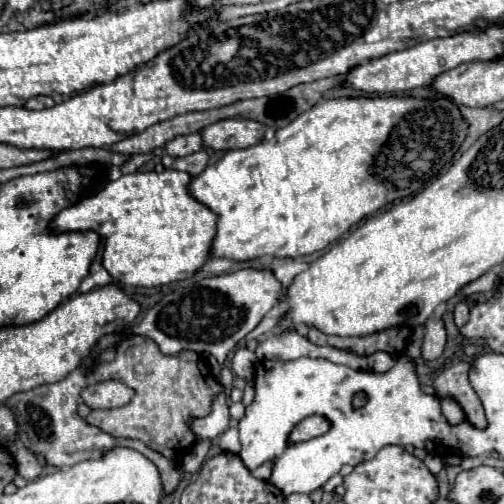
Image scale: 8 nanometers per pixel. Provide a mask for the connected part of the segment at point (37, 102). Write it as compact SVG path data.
M31 97L31 99L25 103L27 109L45 109L45 107L53 107L53 105L55 105L53 97Z

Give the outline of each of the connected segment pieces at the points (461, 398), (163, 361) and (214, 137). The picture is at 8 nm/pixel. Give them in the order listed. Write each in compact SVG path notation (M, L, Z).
M461 361L461 363L453 365L451 369L441 371L437 375L437 379L433 381L433 387L435 387L437 397L455 399L461 405L461 409L465 411L465 417L473 427L477 427L477 429L487 427L481 401L469 383L469 363Z
M127 337L117 347L117 357L111 363L99 363L93 373L95 381L121 379L135 389L135 397L129 405L119 409L95 409L87 415L87 423L103 429L113 437L133 437L145 441L151 449L163 453L175 463L193 447L195 437L187 429L189 417L203 417L211 411L215 395L223 391L223 385L211 375L203 357L185 351L177 359L161 355L157 345L149 337Z
M223 119L213 123L211 127L203 127L199 131L203 145L215 151L229 151L229 149L245 149L263 139L265 125L251 121L251 119Z

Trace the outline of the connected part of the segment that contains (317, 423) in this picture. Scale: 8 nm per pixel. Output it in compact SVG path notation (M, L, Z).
M311 415L311 417L305 417L289 435L289 443L295 445L295 443L301 443L301 441L309 441L317 435L323 435L325 431L329 429L329 421L325 417L319 417L319 415Z

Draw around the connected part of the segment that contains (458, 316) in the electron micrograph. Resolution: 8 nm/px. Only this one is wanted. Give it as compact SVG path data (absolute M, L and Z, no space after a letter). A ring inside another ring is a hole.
M458 302L453 310L454 322L458 328L461 328L469 320L469 306L466 302Z

